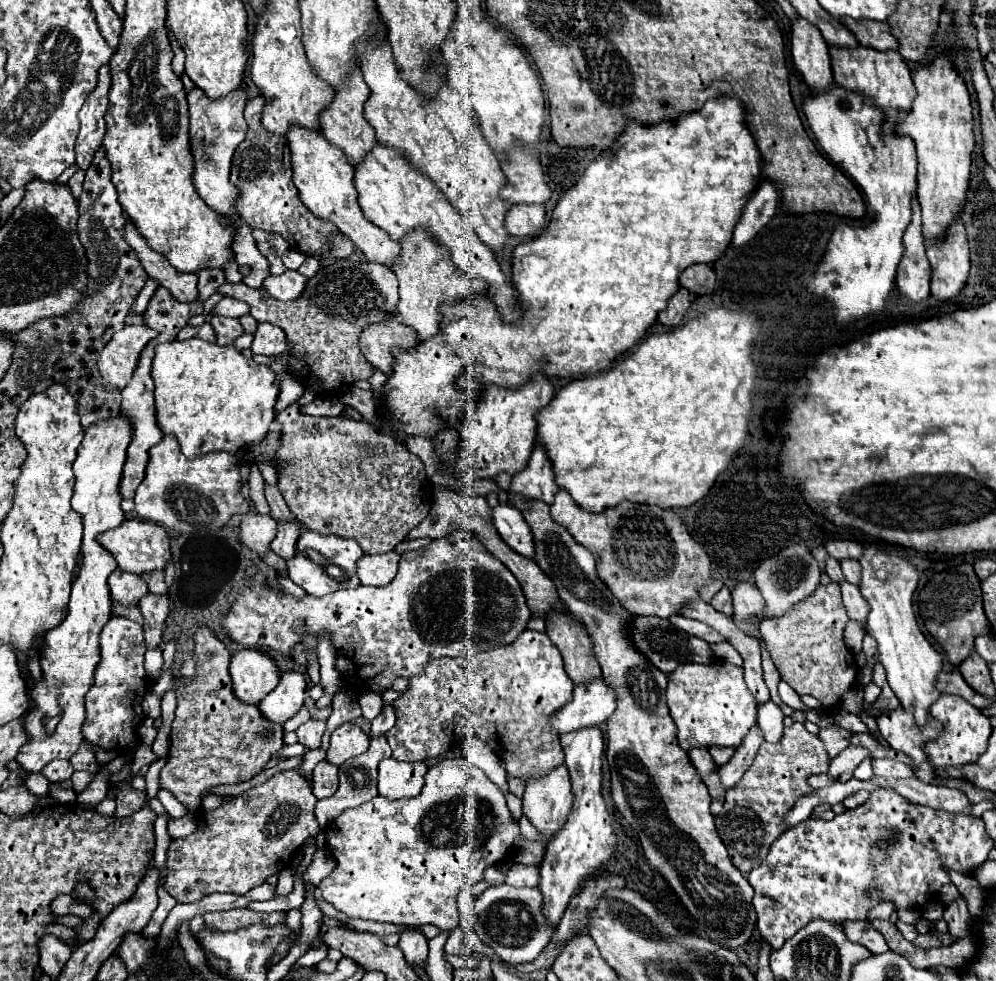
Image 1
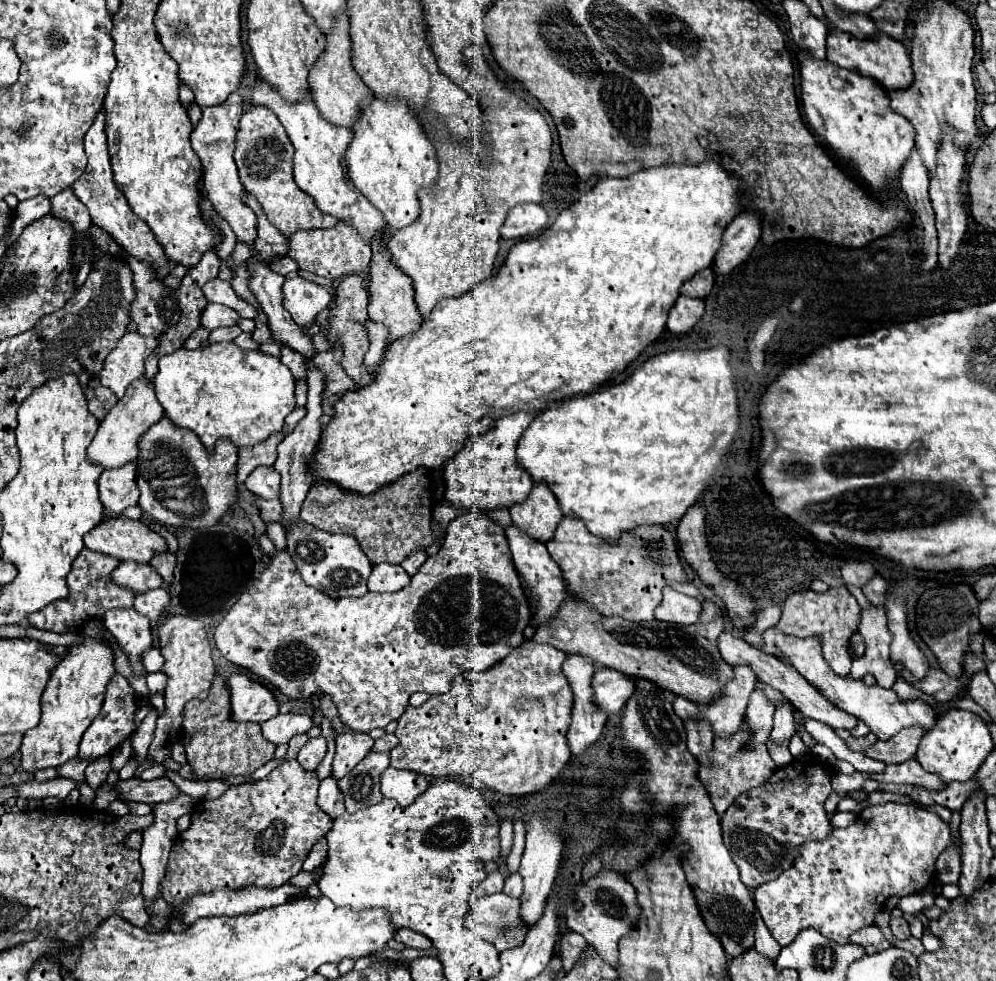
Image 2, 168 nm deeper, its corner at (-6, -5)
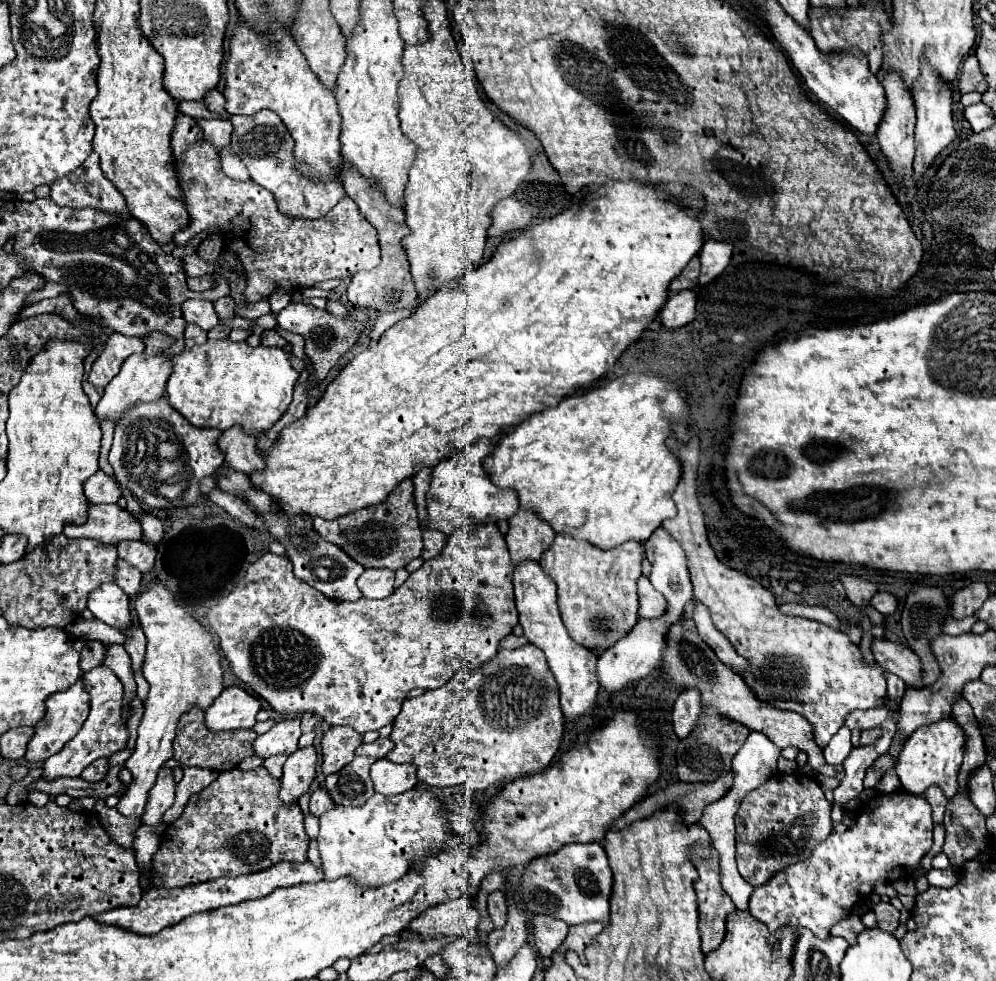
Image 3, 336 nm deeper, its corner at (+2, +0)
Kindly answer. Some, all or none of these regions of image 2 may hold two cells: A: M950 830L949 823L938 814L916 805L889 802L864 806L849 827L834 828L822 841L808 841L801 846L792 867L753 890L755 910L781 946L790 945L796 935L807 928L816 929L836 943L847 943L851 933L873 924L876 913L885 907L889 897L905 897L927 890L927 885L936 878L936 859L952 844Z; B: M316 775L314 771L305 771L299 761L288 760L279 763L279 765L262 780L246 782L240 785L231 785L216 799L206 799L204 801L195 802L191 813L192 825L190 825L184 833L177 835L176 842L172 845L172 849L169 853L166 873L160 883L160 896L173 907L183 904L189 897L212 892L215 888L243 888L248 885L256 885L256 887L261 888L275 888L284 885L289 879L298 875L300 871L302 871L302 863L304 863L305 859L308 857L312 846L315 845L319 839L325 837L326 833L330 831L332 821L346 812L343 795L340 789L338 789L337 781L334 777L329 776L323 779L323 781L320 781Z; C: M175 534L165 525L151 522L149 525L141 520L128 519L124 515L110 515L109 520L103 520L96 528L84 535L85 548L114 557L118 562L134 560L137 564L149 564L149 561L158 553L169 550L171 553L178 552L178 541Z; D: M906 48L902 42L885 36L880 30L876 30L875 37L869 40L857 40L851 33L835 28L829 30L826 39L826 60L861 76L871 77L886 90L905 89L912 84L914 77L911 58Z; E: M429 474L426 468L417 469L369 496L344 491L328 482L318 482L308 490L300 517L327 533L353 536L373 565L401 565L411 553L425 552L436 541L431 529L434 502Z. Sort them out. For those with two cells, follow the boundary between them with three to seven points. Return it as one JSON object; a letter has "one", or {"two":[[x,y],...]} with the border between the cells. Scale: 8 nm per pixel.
{"A":"one","B":{"two":[[321,781],[316,795],[316,804],[332,820]]},"C":{"two":[[147,525],[165,541],[168,549]]},"D":"one","E":"one"}

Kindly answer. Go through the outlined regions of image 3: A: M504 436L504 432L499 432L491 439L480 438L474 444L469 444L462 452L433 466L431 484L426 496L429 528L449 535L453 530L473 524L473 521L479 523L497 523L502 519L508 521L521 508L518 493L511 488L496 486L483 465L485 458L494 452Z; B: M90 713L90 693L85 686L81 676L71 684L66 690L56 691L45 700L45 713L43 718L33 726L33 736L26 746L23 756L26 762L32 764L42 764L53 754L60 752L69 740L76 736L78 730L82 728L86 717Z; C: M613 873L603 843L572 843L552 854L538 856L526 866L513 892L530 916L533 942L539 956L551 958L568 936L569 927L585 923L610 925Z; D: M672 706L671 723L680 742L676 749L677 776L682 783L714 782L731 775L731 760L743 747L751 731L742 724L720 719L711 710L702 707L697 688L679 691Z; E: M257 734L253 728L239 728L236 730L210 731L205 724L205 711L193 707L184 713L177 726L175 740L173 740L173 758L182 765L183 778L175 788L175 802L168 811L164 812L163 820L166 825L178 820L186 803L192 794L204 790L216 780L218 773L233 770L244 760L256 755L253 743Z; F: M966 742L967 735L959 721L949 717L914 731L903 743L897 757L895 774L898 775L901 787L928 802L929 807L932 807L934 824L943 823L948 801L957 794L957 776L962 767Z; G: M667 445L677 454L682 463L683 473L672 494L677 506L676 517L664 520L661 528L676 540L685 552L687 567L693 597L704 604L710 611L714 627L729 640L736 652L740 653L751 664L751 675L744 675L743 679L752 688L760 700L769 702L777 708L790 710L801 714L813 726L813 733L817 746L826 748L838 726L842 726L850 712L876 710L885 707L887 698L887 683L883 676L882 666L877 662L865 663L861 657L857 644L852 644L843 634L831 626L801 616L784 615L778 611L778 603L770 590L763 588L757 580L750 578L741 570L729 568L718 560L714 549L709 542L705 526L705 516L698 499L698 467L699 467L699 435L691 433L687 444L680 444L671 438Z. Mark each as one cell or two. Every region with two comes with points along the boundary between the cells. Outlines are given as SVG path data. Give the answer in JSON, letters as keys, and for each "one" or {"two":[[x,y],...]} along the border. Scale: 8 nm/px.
{"A":"one","B":"one","C":{"two":[[532,915],[543,913],[558,917],[569,926]]},"D":{"two":[[703,707],[698,725],[686,738],[680,740]]},"E":{"two":[[182,766],[208,768],[217,773]]},"F":{"two":[[918,794],[922,793],[930,785],[936,784],[949,798]]},"G":"one"}

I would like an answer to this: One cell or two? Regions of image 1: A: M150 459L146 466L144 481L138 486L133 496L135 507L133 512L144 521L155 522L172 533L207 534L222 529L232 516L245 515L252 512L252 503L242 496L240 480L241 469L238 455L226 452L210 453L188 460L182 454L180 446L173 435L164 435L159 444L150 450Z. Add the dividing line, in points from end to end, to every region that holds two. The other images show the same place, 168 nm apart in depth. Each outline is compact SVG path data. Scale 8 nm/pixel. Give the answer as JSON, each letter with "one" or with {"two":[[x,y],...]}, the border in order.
{"A":"one"}

